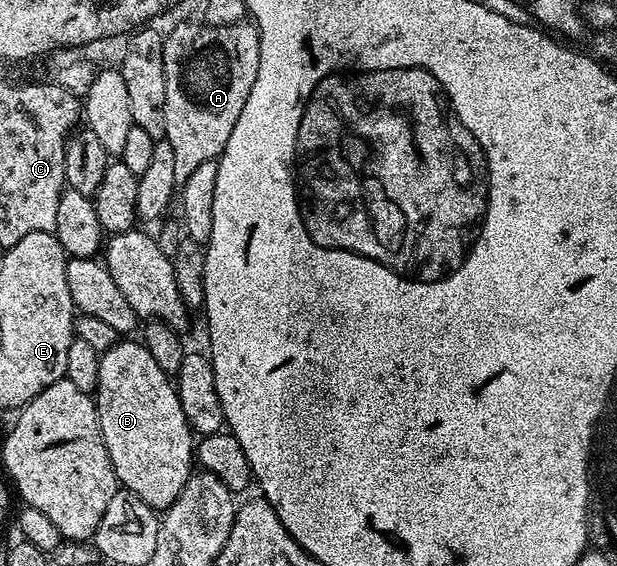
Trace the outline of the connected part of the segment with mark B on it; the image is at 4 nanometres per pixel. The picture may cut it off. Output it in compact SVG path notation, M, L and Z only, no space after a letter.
M119 340L107 353L101 354L96 404L100 431L119 486L140 495L140 499L155 511L165 511L169 505L174 505L176 495L184 491L184 483L188 483L196 465L196 437L188 419L184 419L184 407L180 407L175 382L160 371L156 359L152 359L141 340Z

